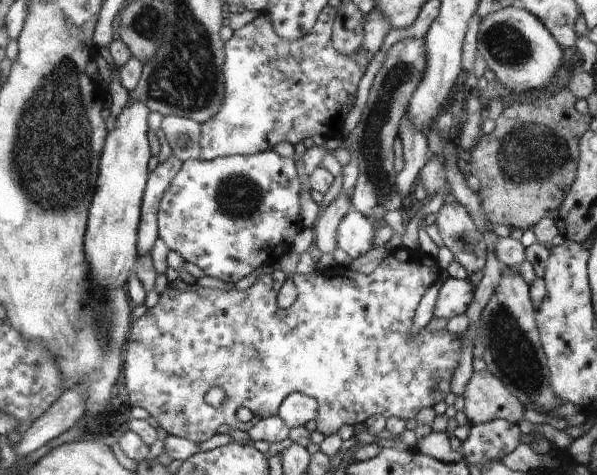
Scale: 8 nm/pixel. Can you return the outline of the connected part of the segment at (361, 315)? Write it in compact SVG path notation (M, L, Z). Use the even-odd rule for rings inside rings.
M391 251L379 264L379 267L370 274L355 273L350 266L341 267L341 265L336 264L333 267L322 269L321 271L316 270L309 274L295 273L293 277L281 270L275 270L271 274L260 274L255 283L245 290L233 288L230 291L225 291L218 288L197 287L196 284L189 284L187 289L175 289L175 287L169 286L159 295L157 305L149 308L145 315L137 319L134 325L131 326L130 338L127 339L126 366L123 367L124 379L122 381L129 394L129 399L131 399L131 405L132 407L143 407L159 423L159 427L165 429L167 435L184 437L189 439L189 441L195 441L195 443L207 441L207 439L213 437L217 433L217 427L222 424L228 425L230 429L240 429L248 432L255 423L261 422L262 419L277 416L282 403L286 401L290 394L295 392L311 396L321 404L319 406L319 415L316 419L316 430L325 435L325 438L328 435L337 434L343 425L356 426L358 423L363 423L365 419L369 419L371 415L383 415L387 420L389 418L398 418L403 421L415 419L421 409L425 407L433 408L433 405L437 401L441 401L441 399L445 401L445 397L451 392L455 370L462 363L463 350L466 345L463 343L463 335L451 333L446 328L431 331L426 325L420 329L417 335L411 333L411 325L413 325L411 319L413 319L413 313L415 313L415 307L417 307L419 299L423 297L427 287L431 287L441 277L440 271L437 271L437 265L429 267L427 263L435 265L433 259L429 259L429 254L425 257L421 253L421 263L415 257L407 257L405 255L405 263L403 263L397 257L397 251ZM291 278L294 279L297 289L297 299L289 308L281 309L281 307L277 307L277 293L279 293L281 285ZM213 385L223 387L225 395L229 395L229 403L226 403L226 407L222 406L219 409L213 409L205 401L205 393ZM241 407L251 411L253 414L251 420L241 422L237 419L237 411Z

